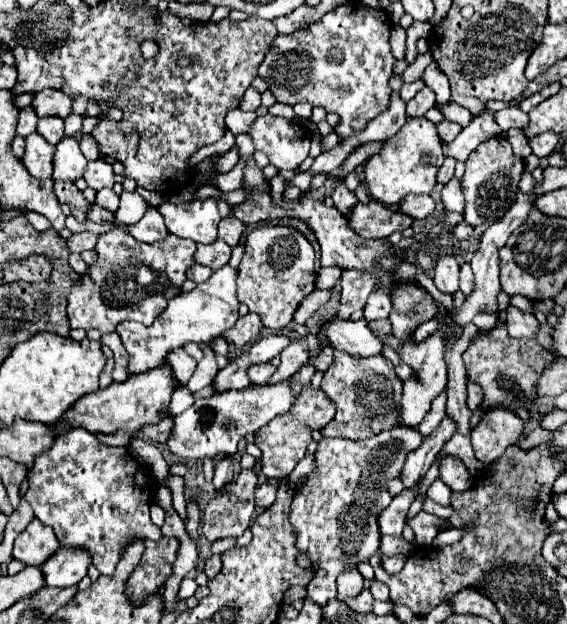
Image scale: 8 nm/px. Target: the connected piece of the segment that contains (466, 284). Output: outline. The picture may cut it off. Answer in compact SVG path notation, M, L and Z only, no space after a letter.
M462 264L460 266L460 290L464 292L464 296L472 294L472 286L474 286L472 268L470 268L470 264Z

